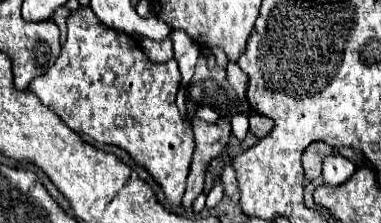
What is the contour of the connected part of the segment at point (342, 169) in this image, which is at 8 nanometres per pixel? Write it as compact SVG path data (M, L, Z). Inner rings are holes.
M327 156L323 160L323 182L329 186L339 186L343 182L347 182L353 172L357 170L357 166L347 160L345 156Z

